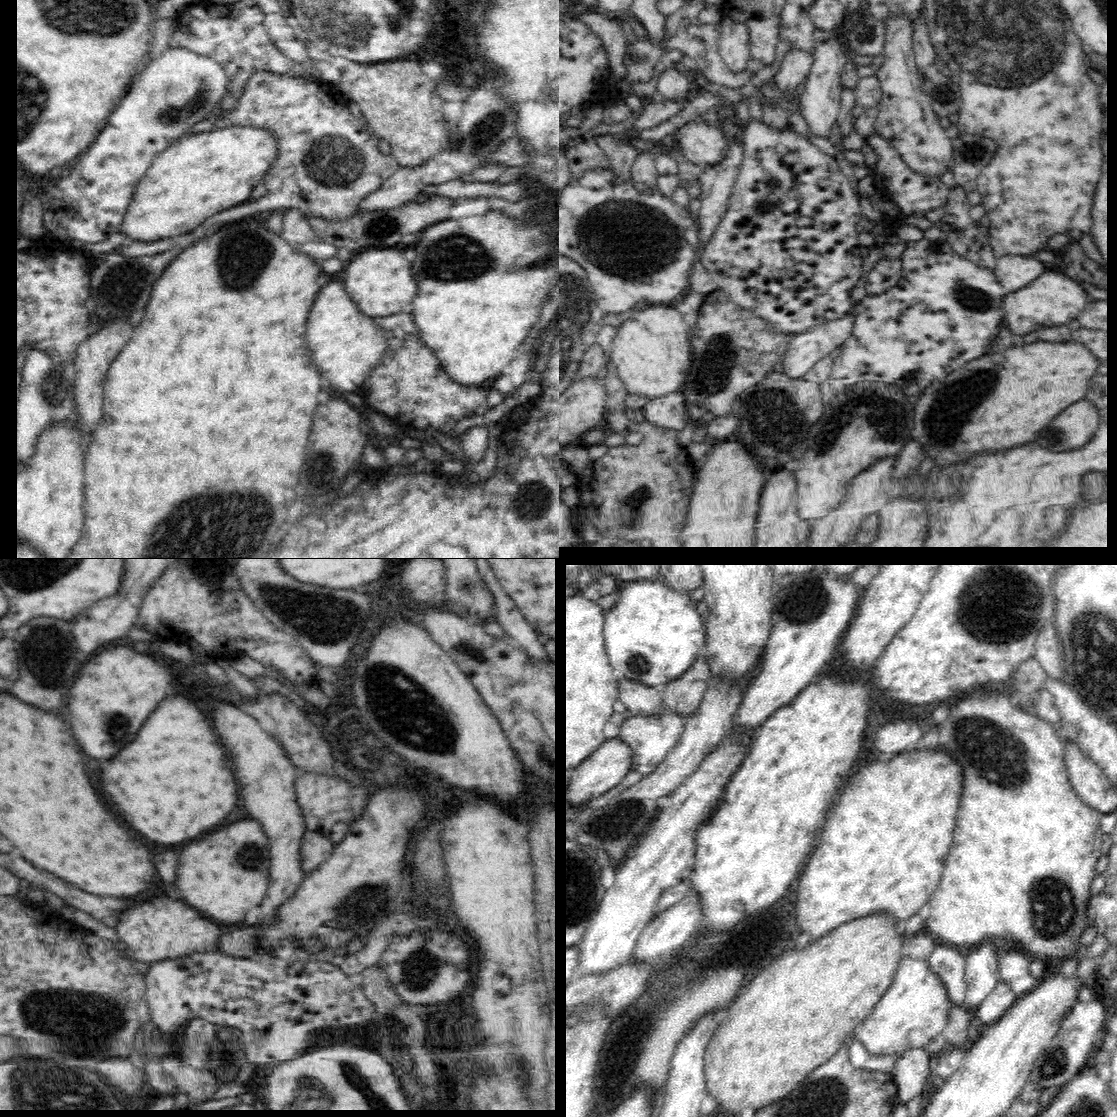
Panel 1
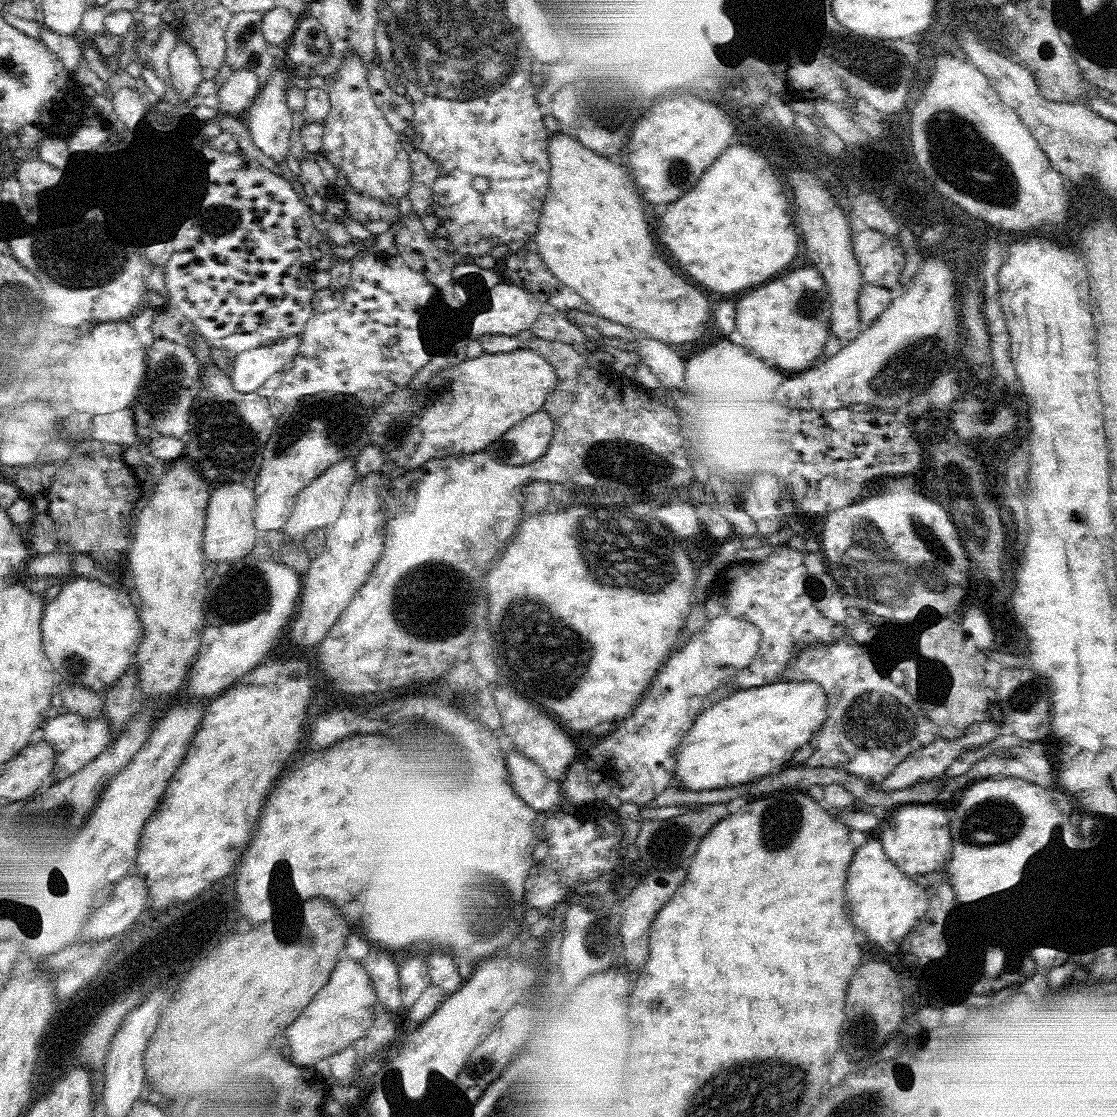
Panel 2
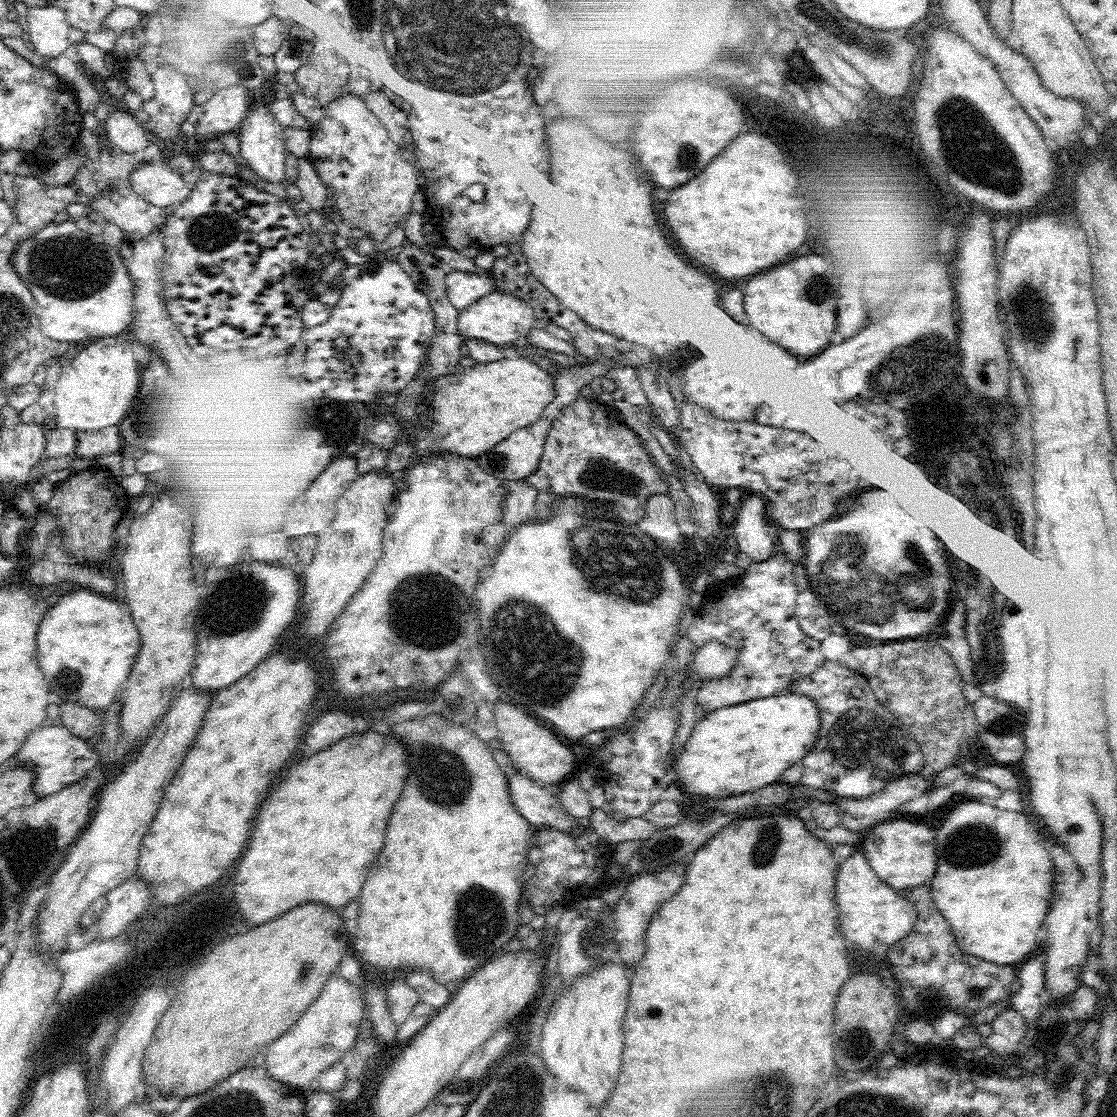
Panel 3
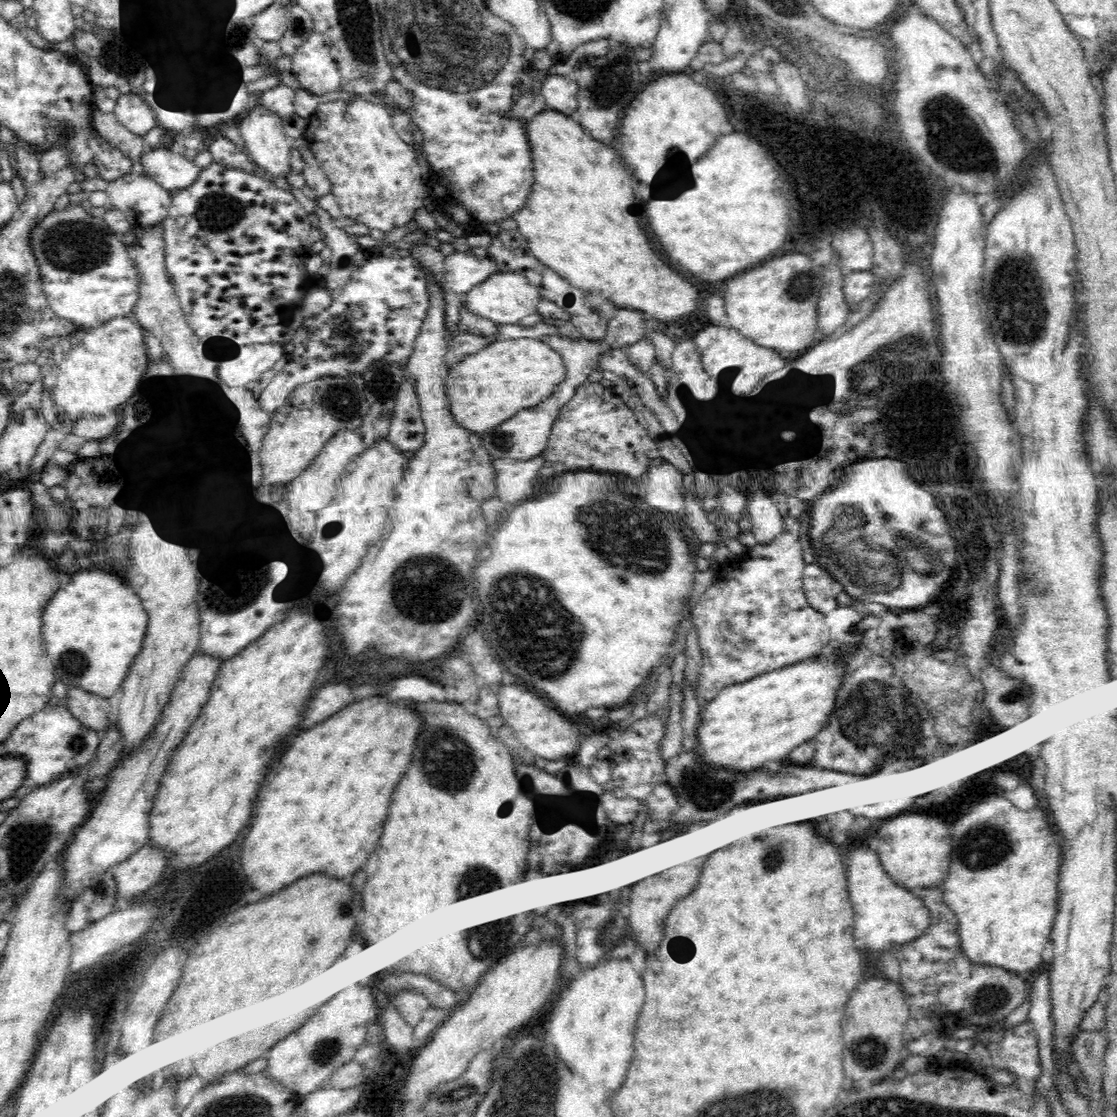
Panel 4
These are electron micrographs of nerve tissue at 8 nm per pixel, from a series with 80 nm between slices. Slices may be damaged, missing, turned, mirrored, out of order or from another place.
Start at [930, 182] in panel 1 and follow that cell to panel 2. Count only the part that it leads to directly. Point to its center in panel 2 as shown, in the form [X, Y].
[362, 208]

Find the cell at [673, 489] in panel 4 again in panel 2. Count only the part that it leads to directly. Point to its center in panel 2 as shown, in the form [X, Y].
[680, 518]

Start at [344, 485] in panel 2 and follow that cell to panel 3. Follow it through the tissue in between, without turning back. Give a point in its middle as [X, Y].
[315, 508]

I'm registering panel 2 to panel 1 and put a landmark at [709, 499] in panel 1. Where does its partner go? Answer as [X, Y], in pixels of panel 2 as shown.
[161, 511]

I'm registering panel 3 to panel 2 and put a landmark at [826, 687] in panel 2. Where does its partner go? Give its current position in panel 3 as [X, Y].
[813, 705]

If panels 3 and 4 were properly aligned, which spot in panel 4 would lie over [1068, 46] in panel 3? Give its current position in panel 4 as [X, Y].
[1051, 39]

